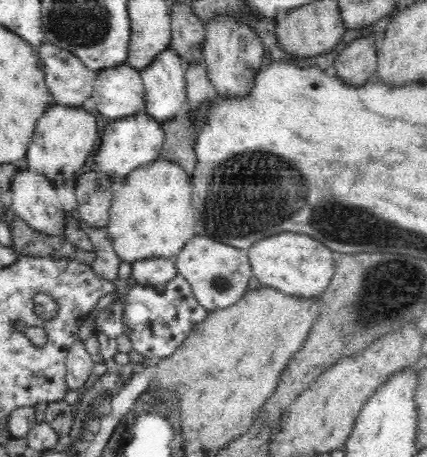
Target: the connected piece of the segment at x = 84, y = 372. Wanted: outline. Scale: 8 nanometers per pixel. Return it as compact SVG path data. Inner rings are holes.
M82 340L74 343L70 348L66 360L66 376L65 381L70 389L82 391L85 386L84 383L88 380L93 372L95 363L92 362L90 354L86 351Z

